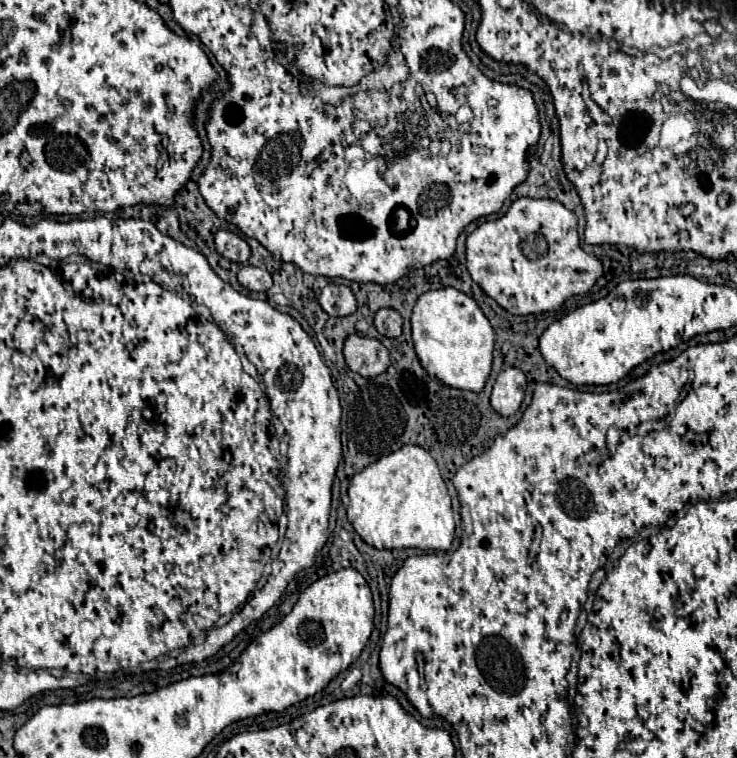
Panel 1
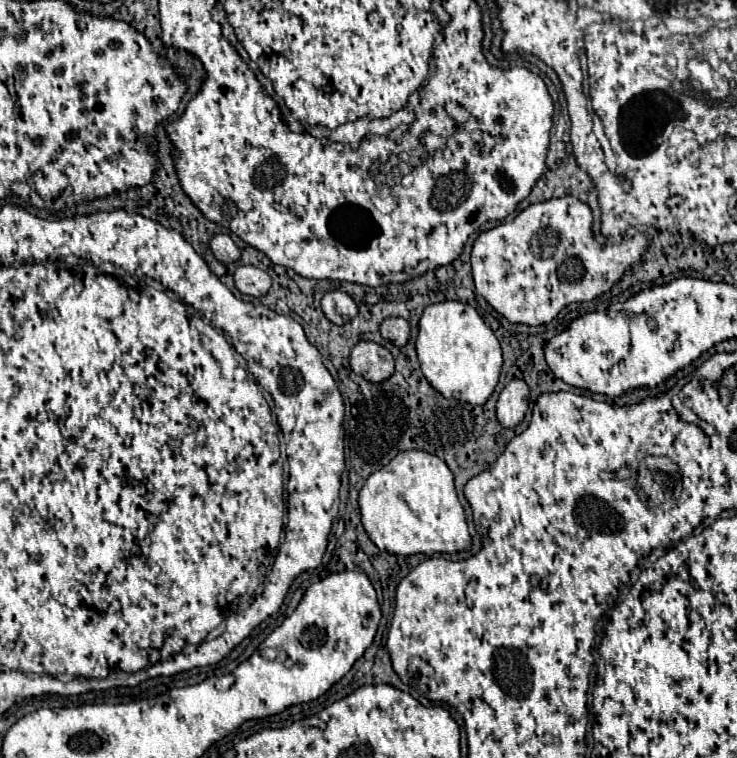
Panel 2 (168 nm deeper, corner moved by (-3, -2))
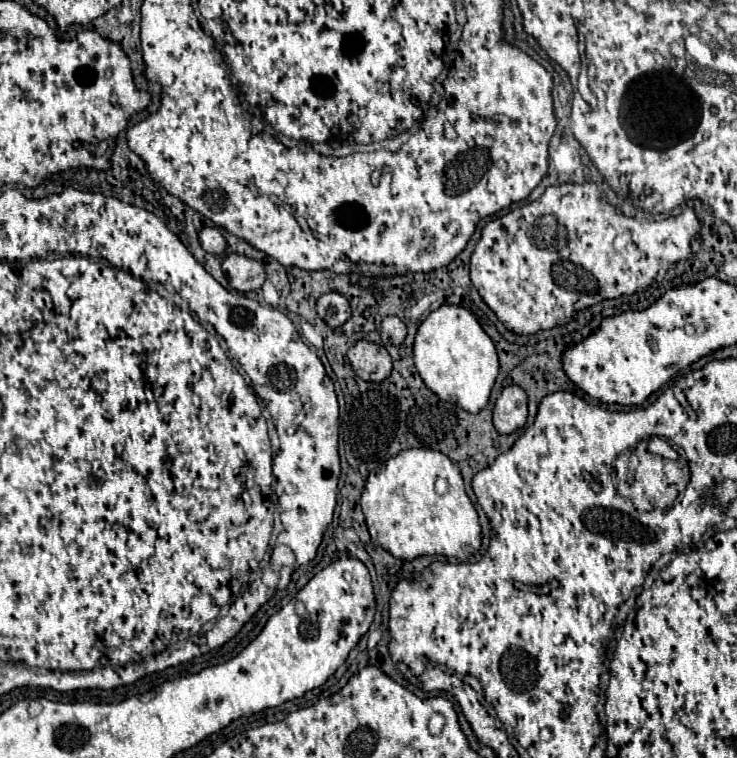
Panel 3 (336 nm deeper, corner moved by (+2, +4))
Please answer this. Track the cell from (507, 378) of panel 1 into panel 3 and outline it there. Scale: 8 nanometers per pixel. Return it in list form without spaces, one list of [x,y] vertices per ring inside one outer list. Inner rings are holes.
[[[508,385],[502,389],[494,405],[494,427],[498,433],[514,433],[526,423],[526,393],[518,385]]]

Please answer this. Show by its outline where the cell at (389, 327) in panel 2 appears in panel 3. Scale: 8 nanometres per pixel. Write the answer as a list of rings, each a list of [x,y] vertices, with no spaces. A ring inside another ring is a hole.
[[[388,315],[382,319],[380,335],[384,341],[390,341],[392,345],[400,345],[406,339],[406,325],[396,315]]]

